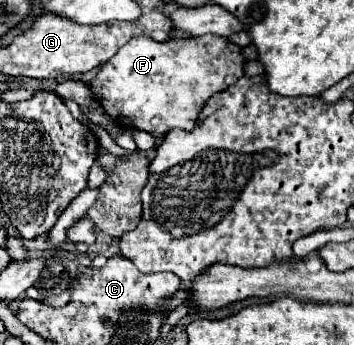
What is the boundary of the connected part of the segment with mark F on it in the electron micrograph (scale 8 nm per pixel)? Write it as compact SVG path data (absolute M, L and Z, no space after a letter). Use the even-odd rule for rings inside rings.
M217 34L167 42L137 36L101 66L87 86L117 126L145 130L161 142L173 128L193 130L207 100L233 86L245 74L245 62L243 48Z

